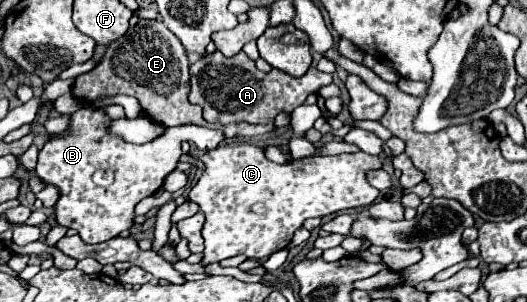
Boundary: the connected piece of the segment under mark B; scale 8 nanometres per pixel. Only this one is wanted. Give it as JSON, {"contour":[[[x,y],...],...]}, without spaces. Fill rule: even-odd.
{"contour":[[[81,108],[71,114],[67,130],[47,138],[39,152],[35,170],[45,184],[53,184],[61,190],[55,204],[57,224],[77,230],[81,240],[87,244],[107,242],[133,226],[135,204],[163,186],[165,176],[175,170],[181,158],[183,140],[193,142],[203,152],[217,148],[225,140],[221,130],[177,126],[167,128],[165,134],[153,142],[131,144],[115,134],[109,134],[109,130],[105,130],[105,120],[111,118],[103,110],[95,108]]]}

